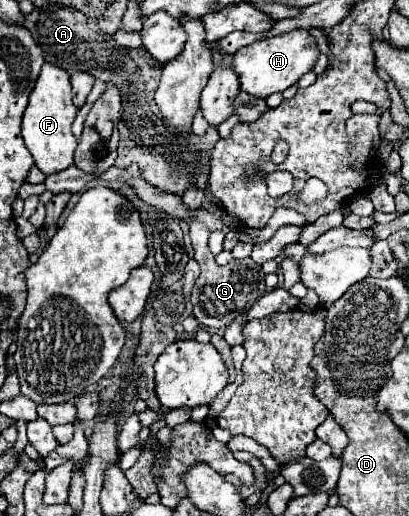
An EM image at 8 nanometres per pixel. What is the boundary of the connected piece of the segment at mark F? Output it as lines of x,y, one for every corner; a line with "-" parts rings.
44,63
42,73
34,85
34,91
30,93
30,101
22,119
24,143
34,157
34,165
44,175
64,171
74,163
76,137
72,135
70,127
76,119
76,113
78,109
72,103
72,95
70,95
70,75
50,63

